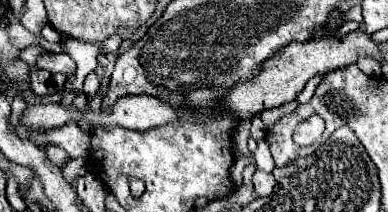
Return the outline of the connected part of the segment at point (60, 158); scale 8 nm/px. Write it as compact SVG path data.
M49 144L49 146L47 146L47 158L49 158L51 162L55 162L57 166L63 166L63 164L67 162L67 152L65 152L63 148L59 148L59 146Z

